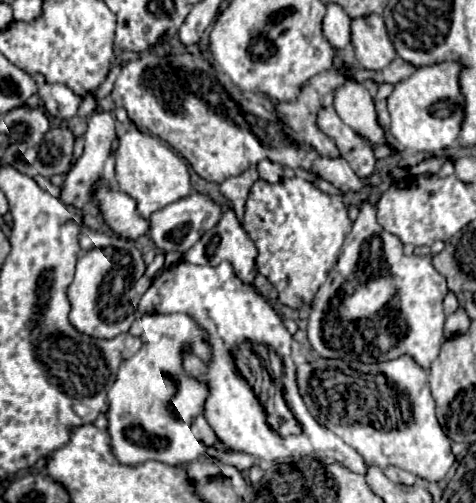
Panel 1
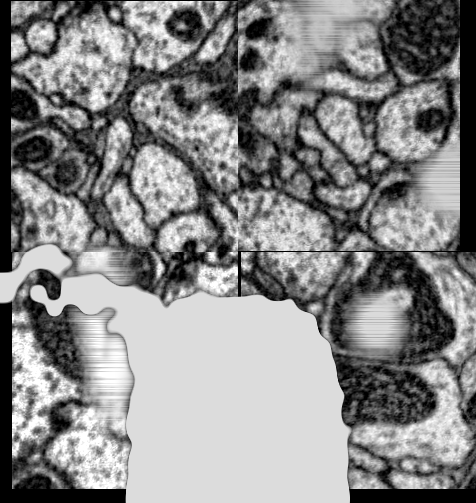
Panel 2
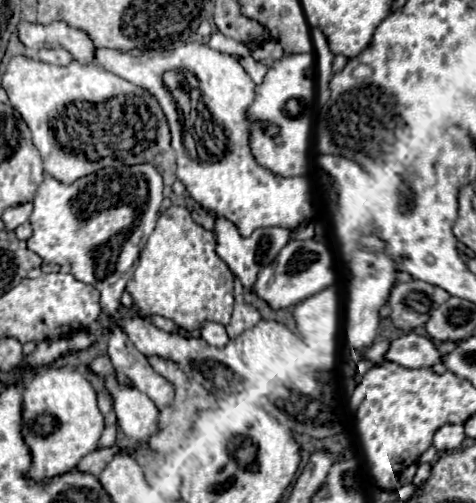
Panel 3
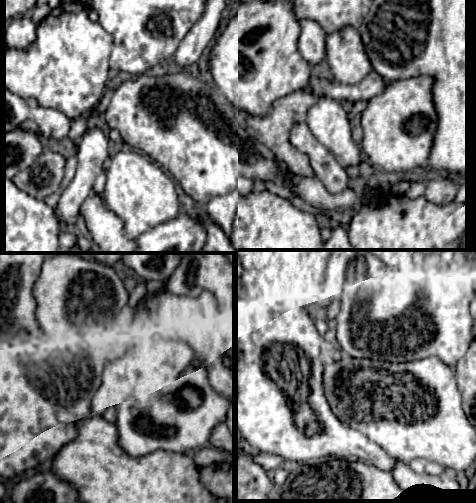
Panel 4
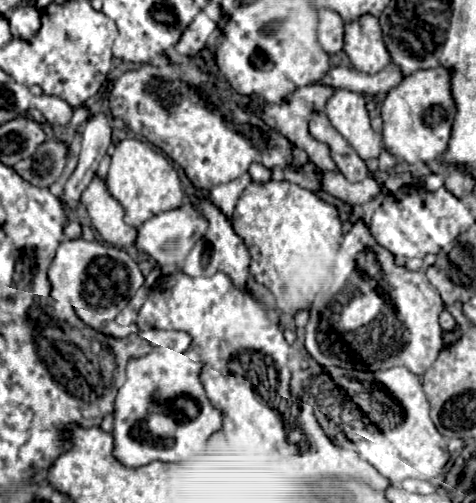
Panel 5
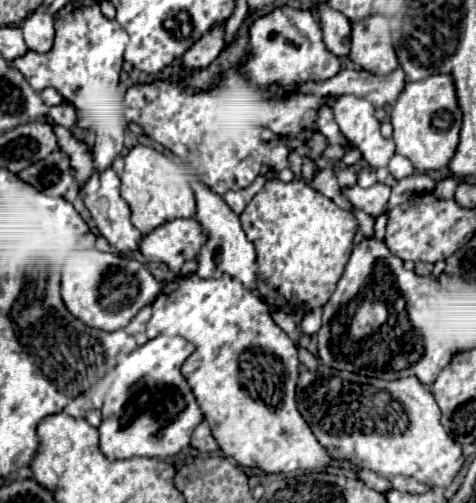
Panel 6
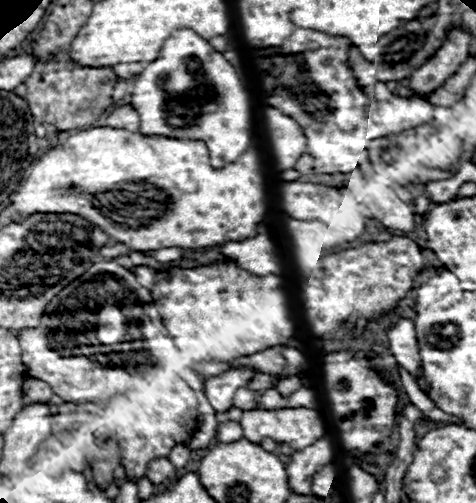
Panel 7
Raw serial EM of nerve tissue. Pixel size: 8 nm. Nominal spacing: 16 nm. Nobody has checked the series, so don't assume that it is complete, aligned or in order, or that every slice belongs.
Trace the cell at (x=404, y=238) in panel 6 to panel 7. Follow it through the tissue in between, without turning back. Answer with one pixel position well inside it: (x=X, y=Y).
(x=159, y=410)

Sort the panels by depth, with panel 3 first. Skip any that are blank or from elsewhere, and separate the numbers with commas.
3, 1, 4, 5, 2, 7, 6

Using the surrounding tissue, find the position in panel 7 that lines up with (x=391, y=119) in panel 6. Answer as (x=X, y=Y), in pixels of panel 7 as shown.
(x=274, y=454)

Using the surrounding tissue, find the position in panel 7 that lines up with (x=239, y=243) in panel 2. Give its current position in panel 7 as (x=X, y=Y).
(x=253, y=283)

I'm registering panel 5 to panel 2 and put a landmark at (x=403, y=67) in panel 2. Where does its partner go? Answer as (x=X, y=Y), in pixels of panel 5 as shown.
(x=400, y=56)

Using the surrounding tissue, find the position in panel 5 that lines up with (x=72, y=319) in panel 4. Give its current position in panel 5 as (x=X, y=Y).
(x=86, y=300)

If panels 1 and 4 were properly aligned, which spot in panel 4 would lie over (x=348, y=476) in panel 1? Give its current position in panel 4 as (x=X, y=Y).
(x=372, y=472)

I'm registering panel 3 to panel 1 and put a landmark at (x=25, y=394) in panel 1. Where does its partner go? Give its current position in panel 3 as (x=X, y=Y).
(x=423, y=77)

